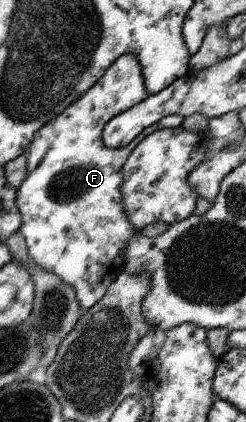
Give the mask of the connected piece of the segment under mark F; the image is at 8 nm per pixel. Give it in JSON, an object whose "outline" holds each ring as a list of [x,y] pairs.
{"outline":[[[134,54],[120,56],[94,87],[46,124],[36,134],[34,142],[27,147],[27,173],[18,188],[19,211],[23,215],[23,226],[19,231],[35,263],[48,272],[57,274],[74,288],[83,312],[94,307],[107,294],[119,274],[124,272],[124,250],[127,250],[127,244],[135,238],[135,232],[140,232],[131,223],[123,205],[122,175],[123,168],[131,152],[139,146],[140,139],[120,149],[112,149],[103,140],[103,131],[114,116],[147,98],[149,94],[142,74],[138,57]]]}

